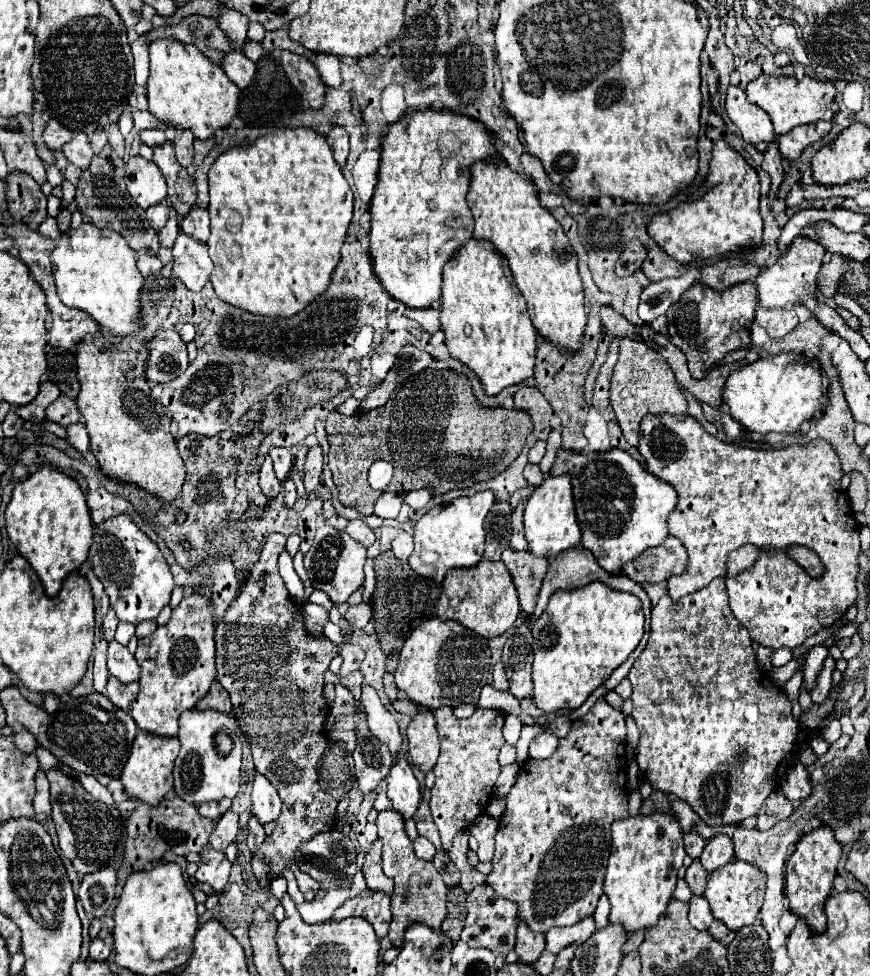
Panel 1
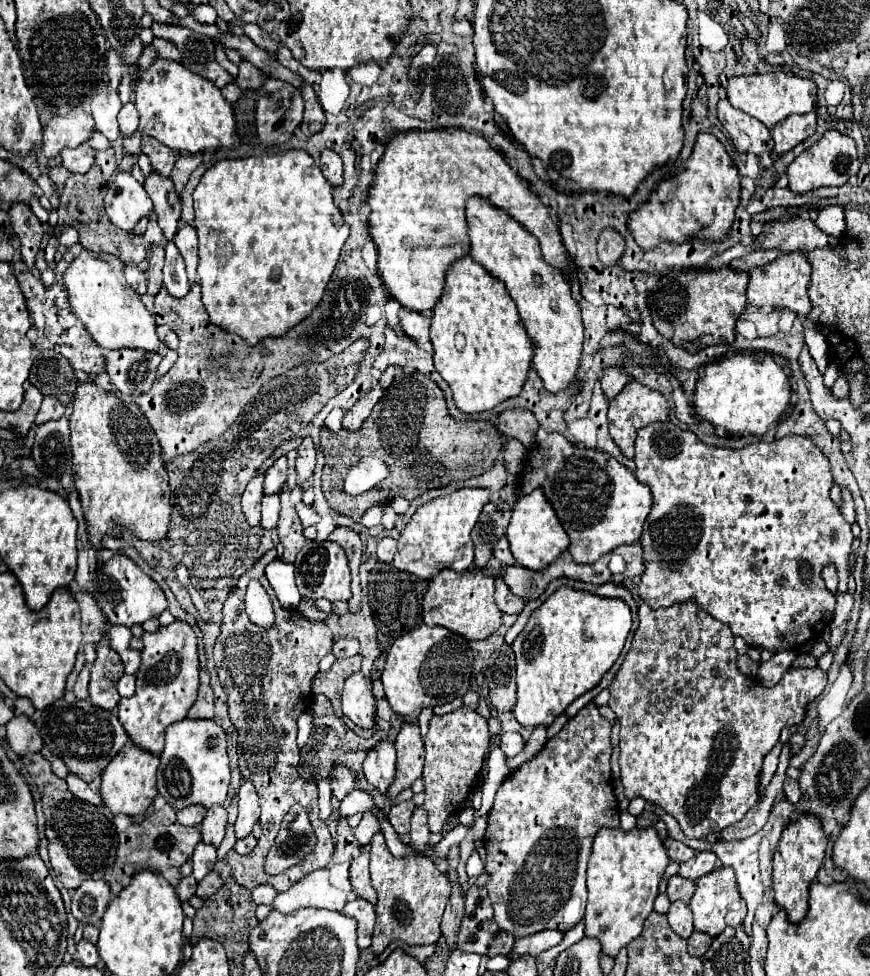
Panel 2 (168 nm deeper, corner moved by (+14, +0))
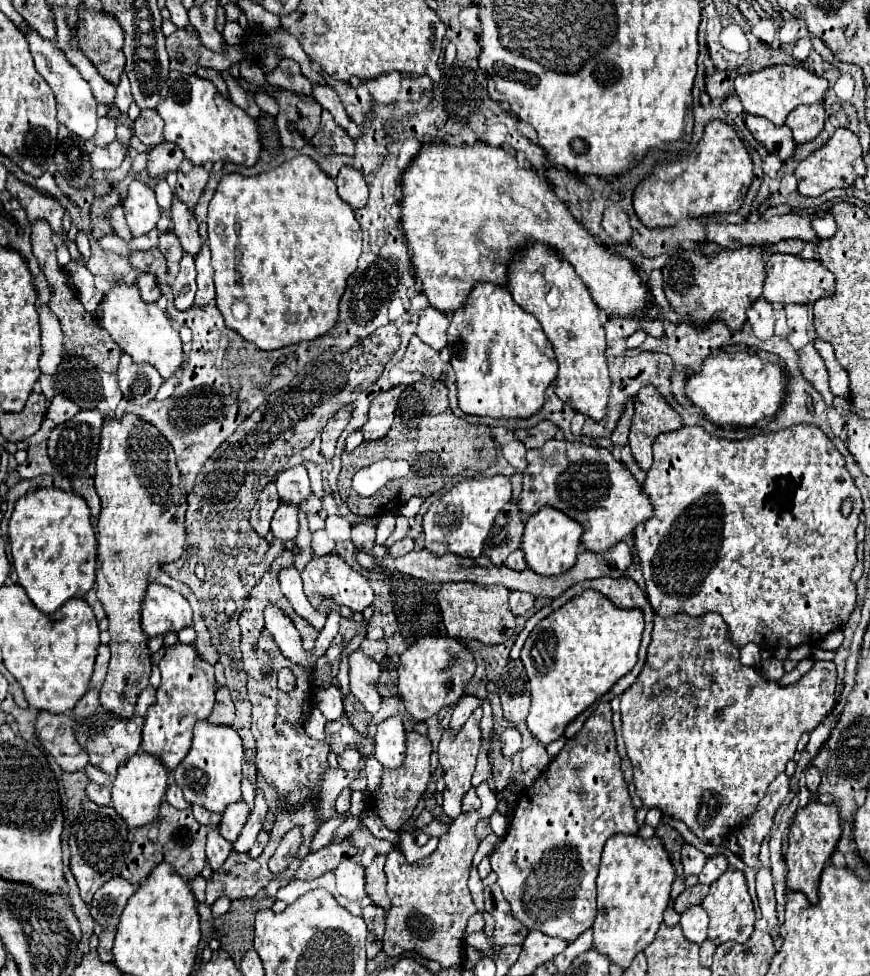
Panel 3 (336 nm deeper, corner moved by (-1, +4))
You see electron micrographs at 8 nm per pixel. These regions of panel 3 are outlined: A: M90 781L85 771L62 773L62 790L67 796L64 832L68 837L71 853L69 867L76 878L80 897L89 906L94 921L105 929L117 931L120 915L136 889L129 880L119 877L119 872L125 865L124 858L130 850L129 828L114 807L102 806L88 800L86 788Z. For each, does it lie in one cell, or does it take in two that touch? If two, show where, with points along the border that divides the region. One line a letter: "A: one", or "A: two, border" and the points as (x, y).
A: two, border (118, 877), (111, 877), (101, 886), (93, 894), (89, 906)

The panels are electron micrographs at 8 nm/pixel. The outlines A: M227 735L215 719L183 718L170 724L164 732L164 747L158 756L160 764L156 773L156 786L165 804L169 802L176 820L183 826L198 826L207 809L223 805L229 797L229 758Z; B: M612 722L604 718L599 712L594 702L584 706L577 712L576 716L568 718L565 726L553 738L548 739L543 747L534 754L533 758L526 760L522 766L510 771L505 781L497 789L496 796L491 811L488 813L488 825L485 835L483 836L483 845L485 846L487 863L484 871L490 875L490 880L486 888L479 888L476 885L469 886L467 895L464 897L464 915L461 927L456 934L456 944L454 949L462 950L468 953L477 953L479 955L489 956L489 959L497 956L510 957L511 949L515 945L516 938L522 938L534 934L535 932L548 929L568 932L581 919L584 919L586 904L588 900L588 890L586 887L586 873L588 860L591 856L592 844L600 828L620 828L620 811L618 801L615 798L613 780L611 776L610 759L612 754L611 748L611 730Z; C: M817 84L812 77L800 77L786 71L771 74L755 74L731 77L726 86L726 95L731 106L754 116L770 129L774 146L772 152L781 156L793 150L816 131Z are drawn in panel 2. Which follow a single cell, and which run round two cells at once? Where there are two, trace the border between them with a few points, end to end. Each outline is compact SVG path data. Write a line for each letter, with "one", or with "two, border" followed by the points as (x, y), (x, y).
A: two, border (206, 809), (202, 805), (192, 804), (175, 812)
B: two, border (486, 888), (493, 910), (494, 922), (500, 929), (507, 931), (515, 938)
C: two, border (814, 110), (802, 114), (792, 113), (787, 115), (770, 129)

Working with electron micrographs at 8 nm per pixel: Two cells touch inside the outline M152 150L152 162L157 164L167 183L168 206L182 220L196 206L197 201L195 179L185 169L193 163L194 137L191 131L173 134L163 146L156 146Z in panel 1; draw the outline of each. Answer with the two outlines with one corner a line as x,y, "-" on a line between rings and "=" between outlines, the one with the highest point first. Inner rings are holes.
183,131
181,134
173,134
172,147
175,150
177,162
184,168
193,163
194,156
194,137
191,131
=
169,139
163,146
152,148
155,162
167,183
168,206
182,220
196,206
197,188
195,179
189,176
187,170
177,162
172,141

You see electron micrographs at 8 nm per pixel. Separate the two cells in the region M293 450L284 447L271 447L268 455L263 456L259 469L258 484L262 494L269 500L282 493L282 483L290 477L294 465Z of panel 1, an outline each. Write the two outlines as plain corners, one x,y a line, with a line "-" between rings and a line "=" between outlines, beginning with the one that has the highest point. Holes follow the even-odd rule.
271,447
268,456
270,456
272,463
274,464
278,480
283,483
290,477
289,472
291,472
291,468
294,465
293,450
284,447
=
268,455
263,456
259,469
258,484
262,494
267,496
269,500
276,498
279,493
282,493
282,483
278,480
274,464

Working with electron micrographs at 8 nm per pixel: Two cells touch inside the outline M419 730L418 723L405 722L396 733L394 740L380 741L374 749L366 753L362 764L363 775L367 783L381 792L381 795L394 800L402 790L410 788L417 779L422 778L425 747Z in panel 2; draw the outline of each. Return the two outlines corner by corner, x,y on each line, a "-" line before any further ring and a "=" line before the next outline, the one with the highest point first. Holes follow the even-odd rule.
405,722
393,740
396,749
396,776
386,793
389,799
422,778
425,747
418,723
=
383,740
366,753
362,764
367,783
386,795
396,776
396,749
393,740

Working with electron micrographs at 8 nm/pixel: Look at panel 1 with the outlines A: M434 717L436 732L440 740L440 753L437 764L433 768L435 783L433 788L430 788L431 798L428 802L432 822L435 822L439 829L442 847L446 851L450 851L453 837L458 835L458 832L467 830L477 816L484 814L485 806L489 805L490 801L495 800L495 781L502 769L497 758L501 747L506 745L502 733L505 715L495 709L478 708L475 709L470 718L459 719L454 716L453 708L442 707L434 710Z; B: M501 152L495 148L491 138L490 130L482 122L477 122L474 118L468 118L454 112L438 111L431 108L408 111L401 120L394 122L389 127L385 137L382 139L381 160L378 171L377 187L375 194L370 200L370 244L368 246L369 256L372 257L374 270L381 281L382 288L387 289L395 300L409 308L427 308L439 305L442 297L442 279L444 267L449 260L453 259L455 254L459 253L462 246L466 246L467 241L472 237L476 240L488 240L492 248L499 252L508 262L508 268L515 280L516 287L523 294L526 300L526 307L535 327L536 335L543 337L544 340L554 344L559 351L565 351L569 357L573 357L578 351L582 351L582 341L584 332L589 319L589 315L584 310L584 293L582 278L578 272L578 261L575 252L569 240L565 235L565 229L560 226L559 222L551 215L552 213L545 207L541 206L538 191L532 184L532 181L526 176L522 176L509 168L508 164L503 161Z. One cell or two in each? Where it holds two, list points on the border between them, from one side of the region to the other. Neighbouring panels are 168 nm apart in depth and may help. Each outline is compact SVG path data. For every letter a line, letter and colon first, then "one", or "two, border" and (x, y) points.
A: one
B: two, border (502, 162), (479, 160), (470, 170), (469, 186), (465, 196), (473, 217), (473, 236)

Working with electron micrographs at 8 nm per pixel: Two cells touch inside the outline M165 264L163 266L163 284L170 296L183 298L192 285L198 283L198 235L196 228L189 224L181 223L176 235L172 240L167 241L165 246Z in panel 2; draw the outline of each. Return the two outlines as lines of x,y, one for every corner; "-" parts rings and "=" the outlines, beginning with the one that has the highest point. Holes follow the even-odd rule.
181,223
172,241
177,246
178,251
181,252
182,259
184,259
190,285
195,285
199,279
197,272
198,235
196,228
189,224
=
172,240
167,241
165,246
165,264
163,266
163,284
162,286
168,290
170,296
174,298
183,298
191,287
186,264
182,259
181,252

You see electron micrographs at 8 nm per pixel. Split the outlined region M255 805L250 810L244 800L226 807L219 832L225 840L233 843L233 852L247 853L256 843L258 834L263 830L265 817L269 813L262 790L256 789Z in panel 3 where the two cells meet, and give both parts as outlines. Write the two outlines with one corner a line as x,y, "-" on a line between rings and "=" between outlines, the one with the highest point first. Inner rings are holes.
256,789
255,794
255,805
251,810
250,817
240,832
240,836
233,842
233,852
238,852
238,854
247,853
256,843
258,834
263,830
262,825
265,822
265,817
269,813
262,790
=
244,800
229,804
223,812
222,821
219,824
219,832
222,837
230,843
237,840
250,814
251,810

